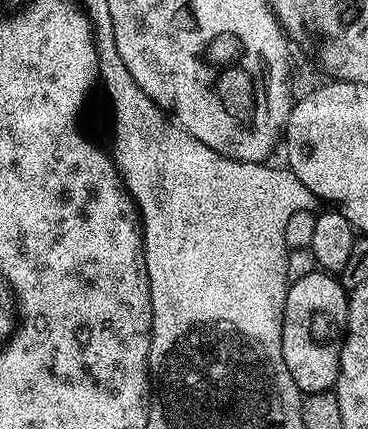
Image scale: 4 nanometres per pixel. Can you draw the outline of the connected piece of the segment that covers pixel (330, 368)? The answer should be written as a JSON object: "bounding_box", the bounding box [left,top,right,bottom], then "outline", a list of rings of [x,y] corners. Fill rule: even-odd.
{"bounding_box":[282,269,348,395],"outline":[[[311,269],[311,274],[302,274],[291,281],[286,288],[286,303],[282,313],[282,355],[296,388],[303,395],[319,394],[325,390],[333,391],[338,385],[340,360],[342,359],[342,341],[346,338],[346,321],[348,320],[348,291],[333,273]]]}

